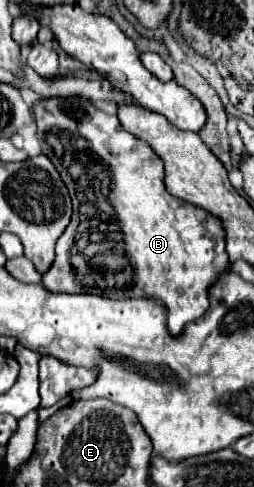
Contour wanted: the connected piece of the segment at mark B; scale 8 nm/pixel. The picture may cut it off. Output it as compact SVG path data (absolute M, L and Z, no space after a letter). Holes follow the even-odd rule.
M62 97L34 103L34 115L38 125L36 137L42 145L42 153L46 153L46 157L58 169L74 205L72 221L56 243L56 261L44 275L42 283L50 287L50 291L90 293L110 299L158 299L168 311L166 323L170 335L180 337L184 327L200 319L210 307L208 289L218 281L218 275L230 271L230 259L226 253L226 239L220 219L170 195L164 187L164 167L158 155L154 155L146 143L134 139L134 135L130 135L120 125L116 115L108 115L96 109L90 101L84 103L80 99ZM80 157L100 159L100 163L108 167L110 175L88 173L86 159L80 161ZM120 233L126 247L120 247Z

